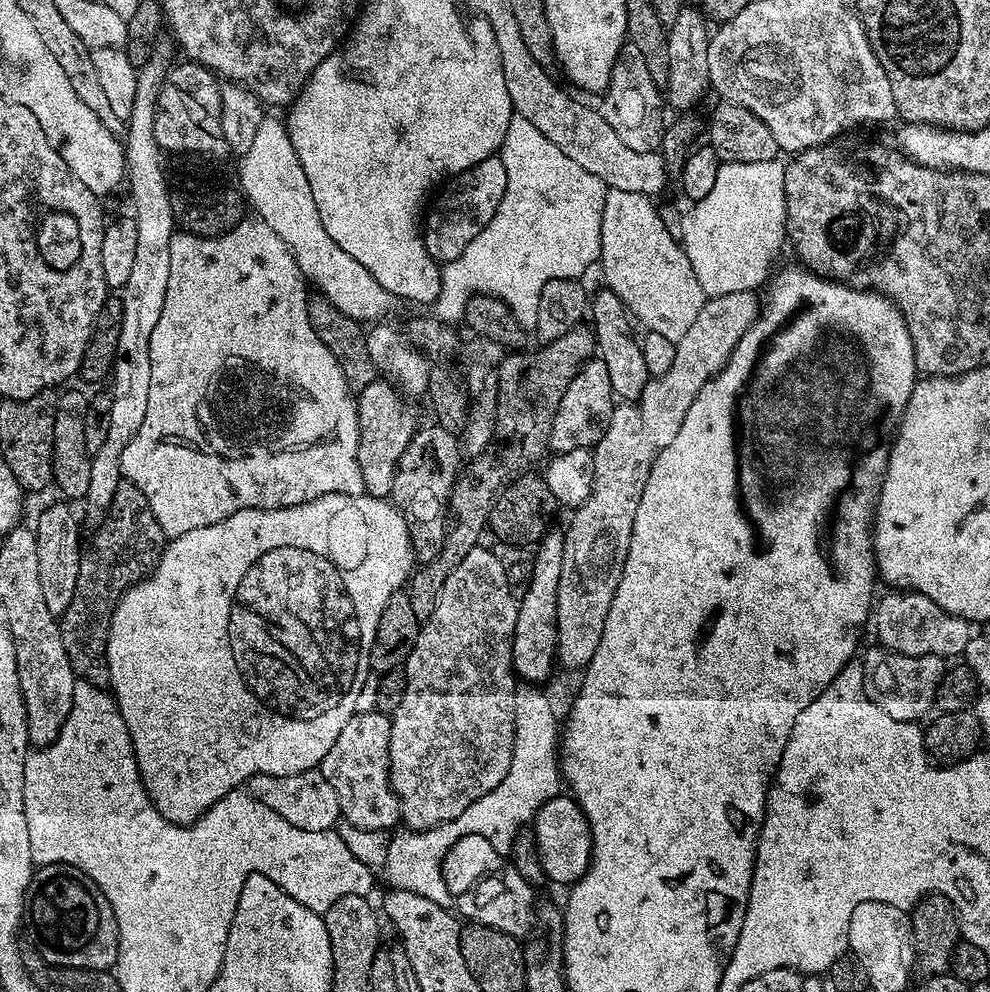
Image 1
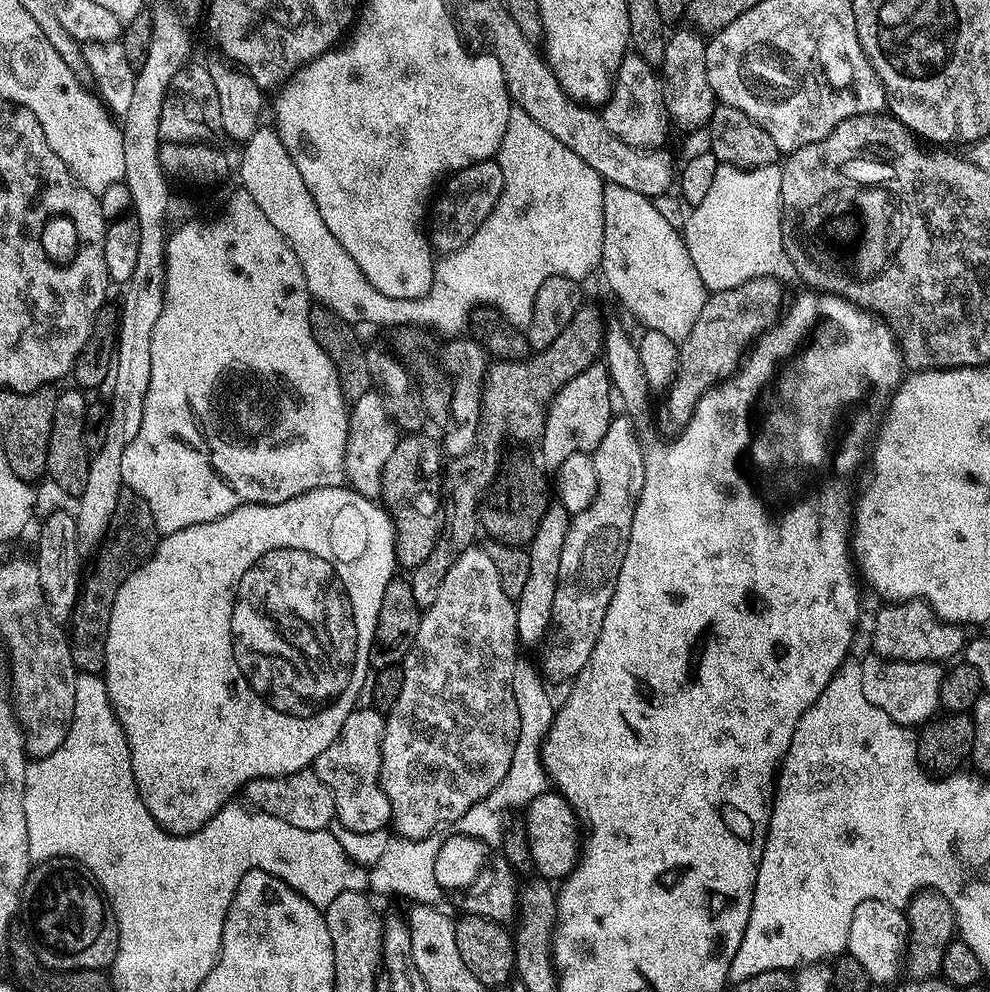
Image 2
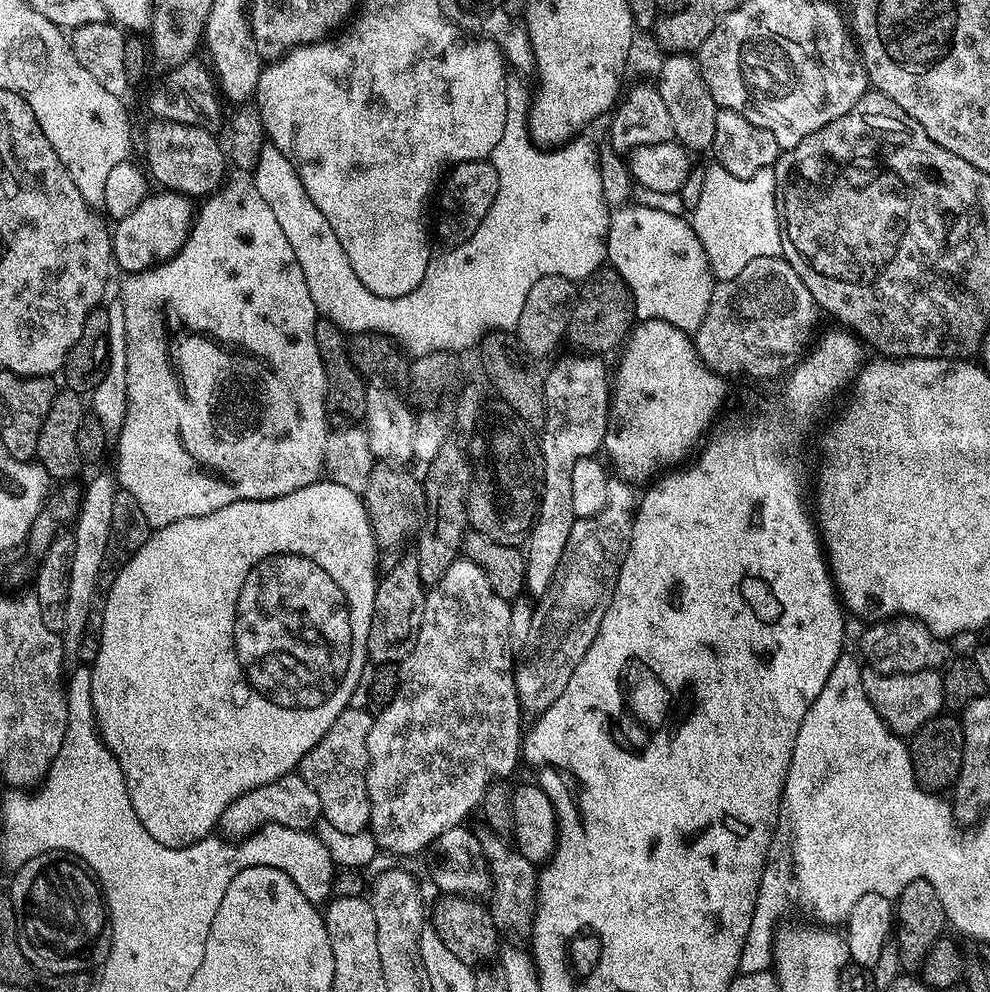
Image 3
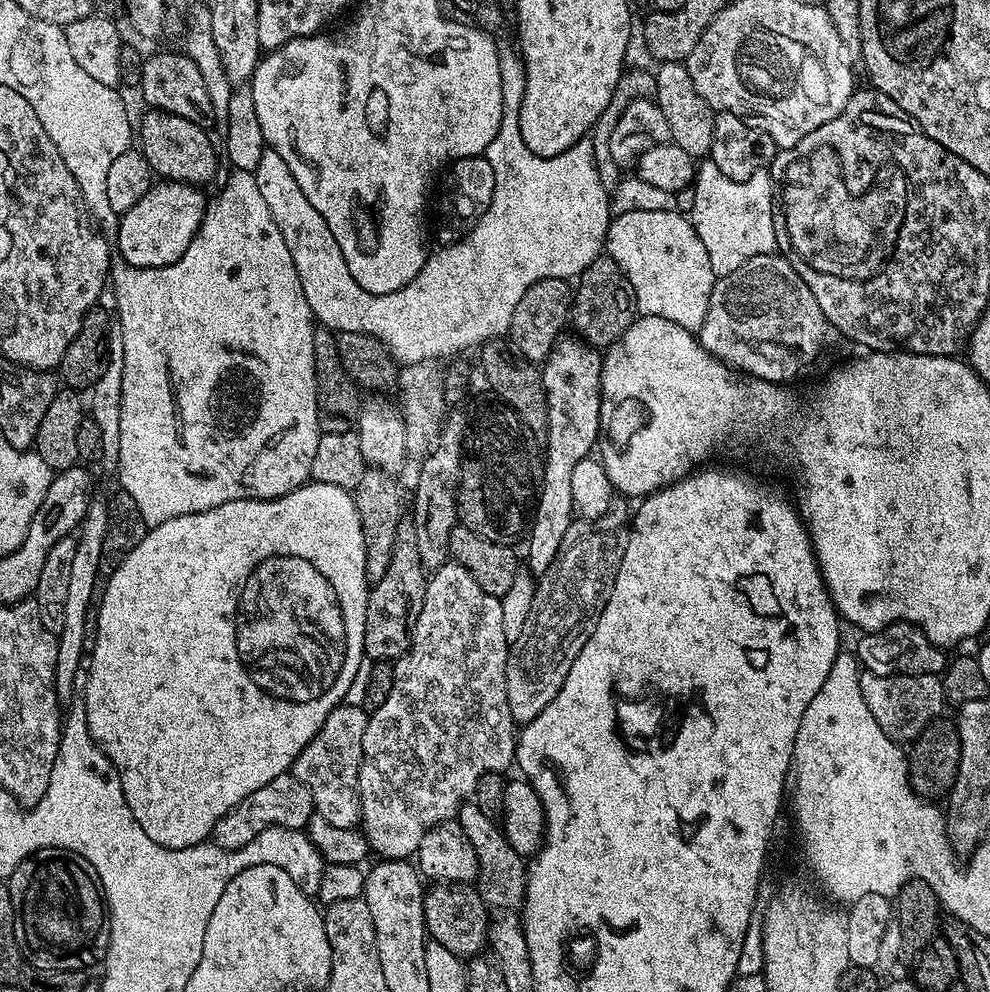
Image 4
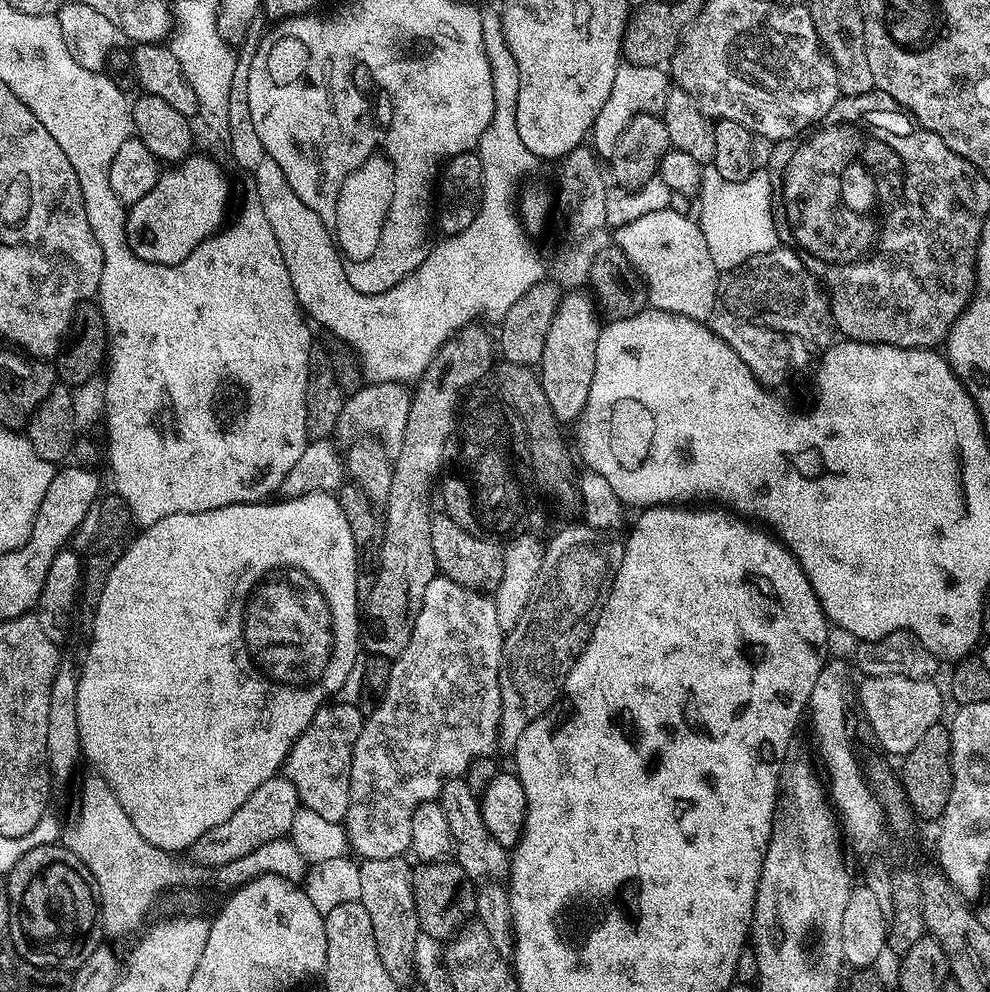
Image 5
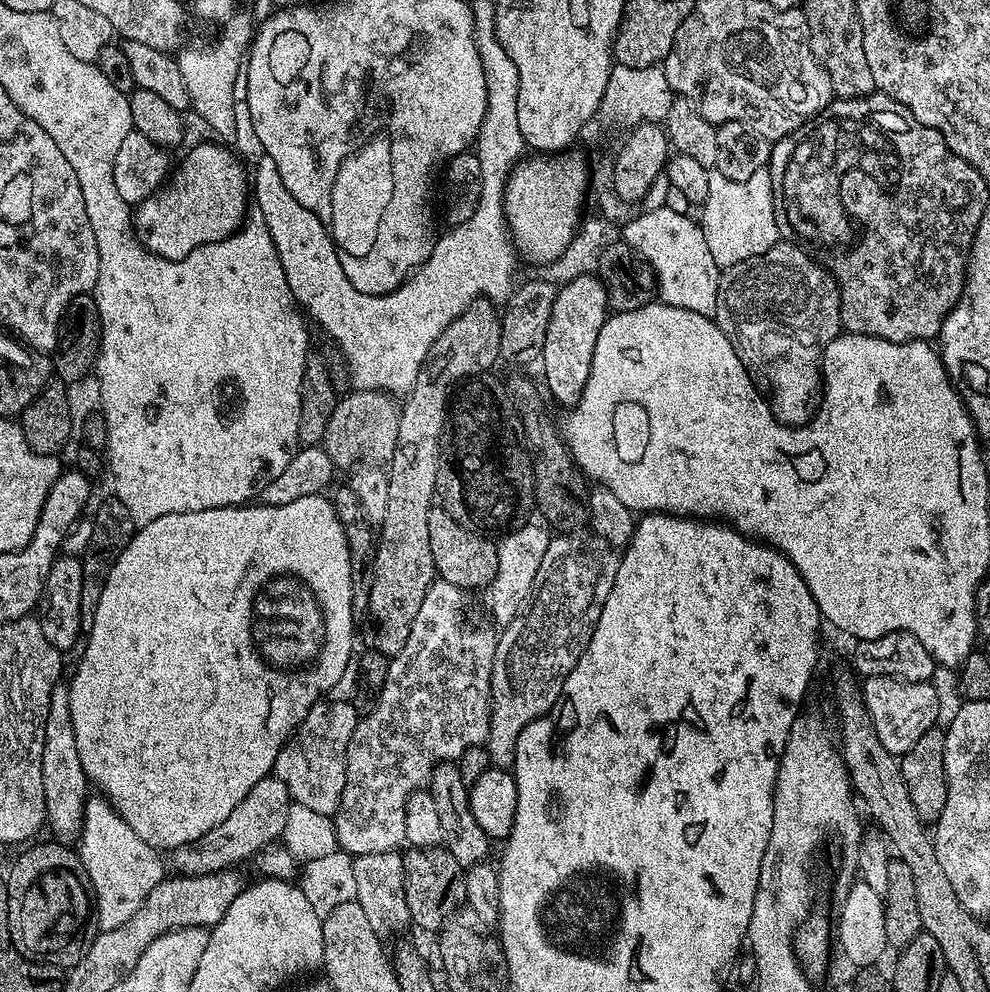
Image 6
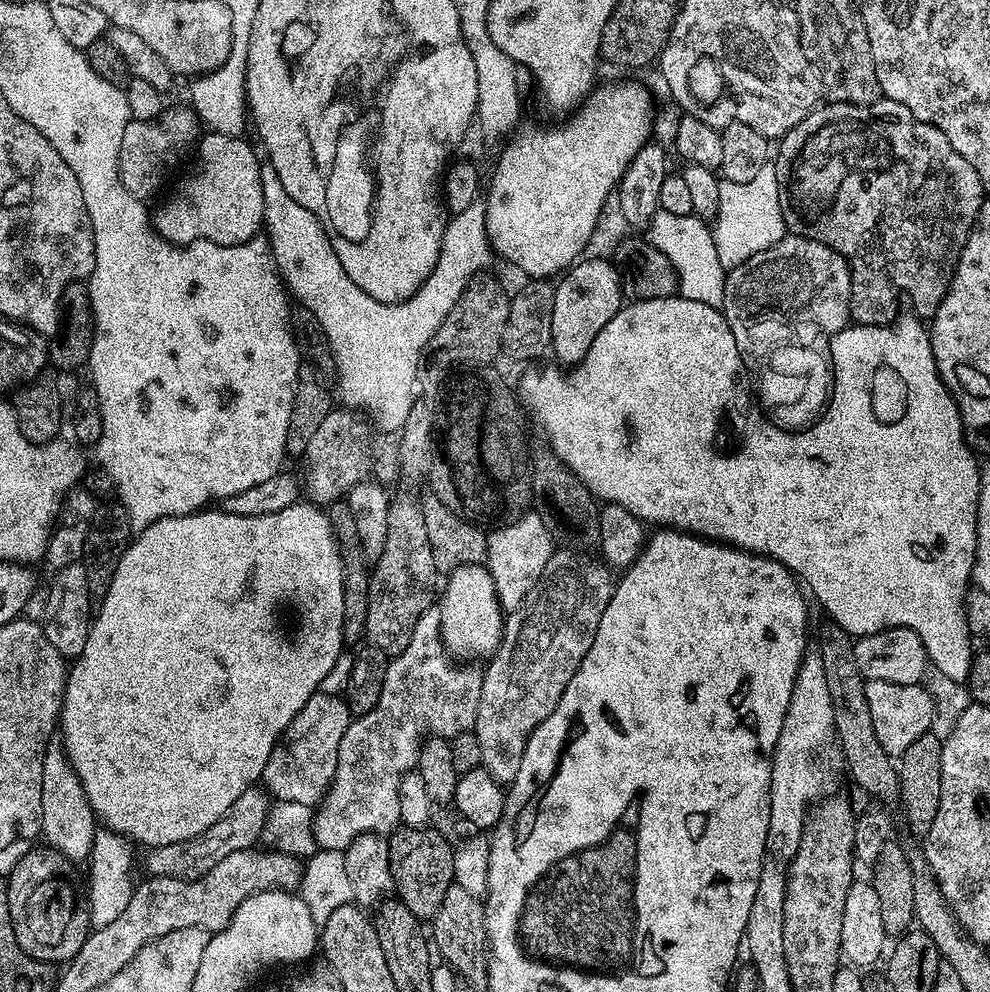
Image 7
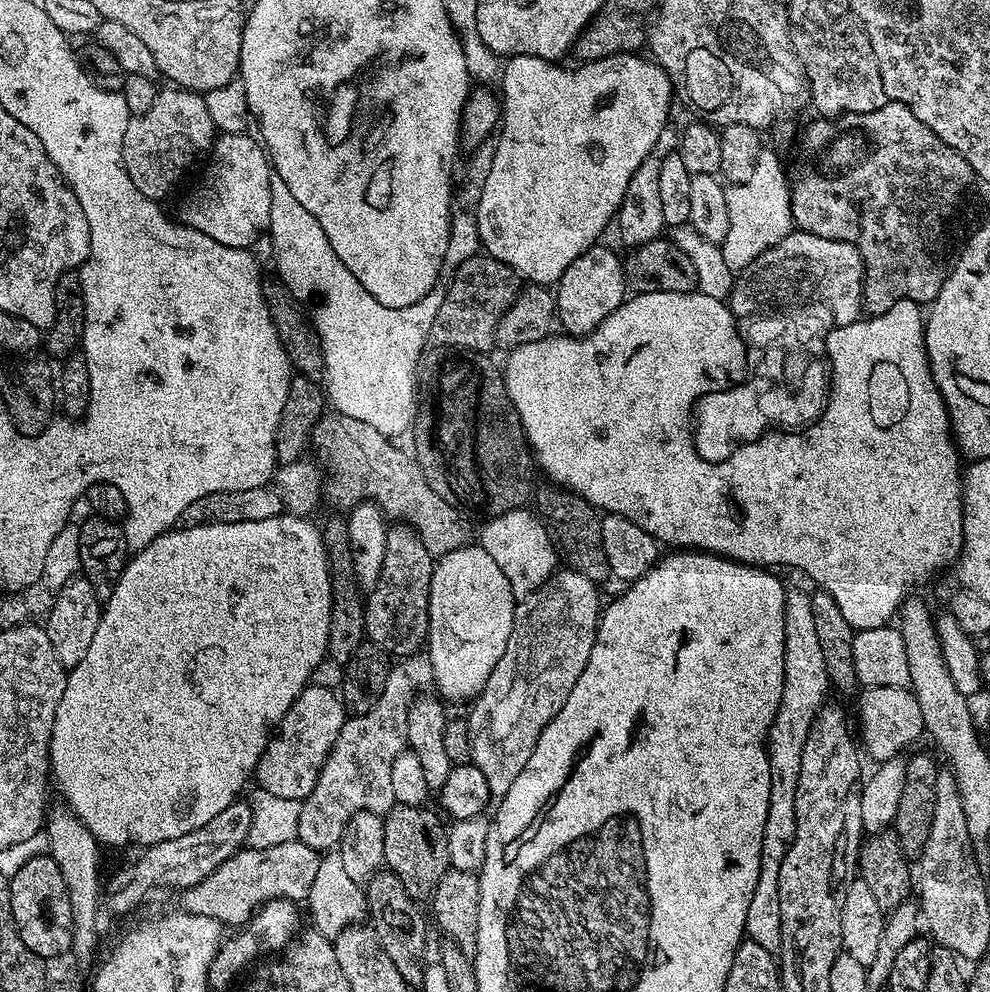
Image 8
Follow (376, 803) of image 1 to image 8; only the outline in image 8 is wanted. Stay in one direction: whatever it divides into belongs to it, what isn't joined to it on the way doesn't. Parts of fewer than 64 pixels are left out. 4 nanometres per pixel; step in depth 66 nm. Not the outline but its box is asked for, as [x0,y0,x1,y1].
[255,683,346,801]

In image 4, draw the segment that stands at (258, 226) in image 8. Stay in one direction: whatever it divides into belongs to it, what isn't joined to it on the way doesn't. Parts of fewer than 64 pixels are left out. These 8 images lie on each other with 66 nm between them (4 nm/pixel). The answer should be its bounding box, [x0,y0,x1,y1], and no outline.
[114,180,206,268]

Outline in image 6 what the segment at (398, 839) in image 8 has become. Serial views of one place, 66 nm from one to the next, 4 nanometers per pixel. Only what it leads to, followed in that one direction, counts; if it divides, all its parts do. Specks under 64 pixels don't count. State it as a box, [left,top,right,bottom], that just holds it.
[404,846,466,933]

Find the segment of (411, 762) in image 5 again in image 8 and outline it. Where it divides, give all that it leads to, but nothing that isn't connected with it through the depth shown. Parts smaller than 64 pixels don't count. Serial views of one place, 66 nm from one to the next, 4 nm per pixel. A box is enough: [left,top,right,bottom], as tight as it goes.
[297,655,432,854]

